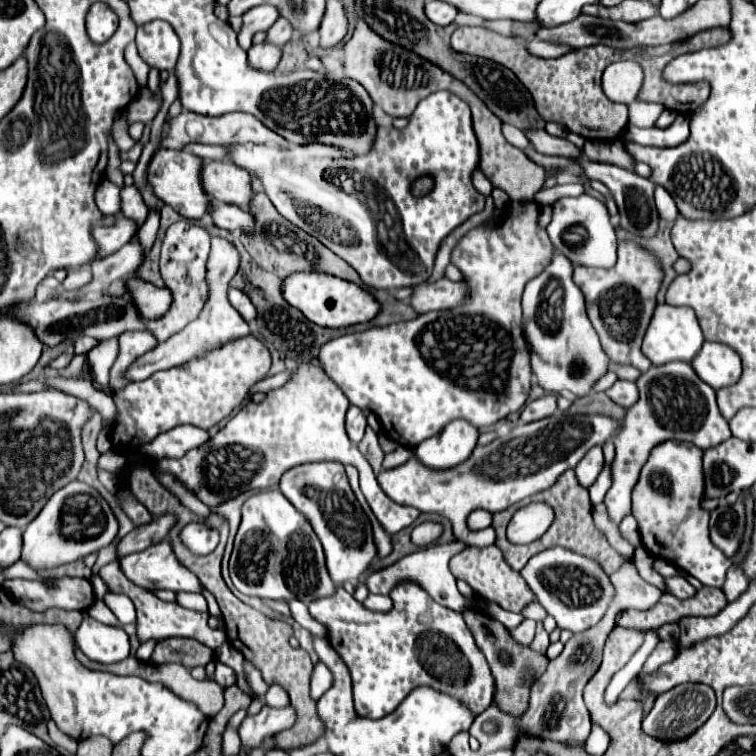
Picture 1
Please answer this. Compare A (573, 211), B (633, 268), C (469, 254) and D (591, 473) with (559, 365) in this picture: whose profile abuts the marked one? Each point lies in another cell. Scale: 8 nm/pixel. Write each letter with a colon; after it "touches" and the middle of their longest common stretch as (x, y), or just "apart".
A: touches (565, 256)
B: touches (588, 317)
C: touches (522, 314)
D: apart

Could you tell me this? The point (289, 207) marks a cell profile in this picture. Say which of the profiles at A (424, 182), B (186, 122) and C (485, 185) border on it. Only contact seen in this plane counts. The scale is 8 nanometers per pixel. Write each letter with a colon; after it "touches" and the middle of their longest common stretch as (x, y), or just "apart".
A: touches (428, 191)
B: touches (260, 144)
C: touches (476, 187)

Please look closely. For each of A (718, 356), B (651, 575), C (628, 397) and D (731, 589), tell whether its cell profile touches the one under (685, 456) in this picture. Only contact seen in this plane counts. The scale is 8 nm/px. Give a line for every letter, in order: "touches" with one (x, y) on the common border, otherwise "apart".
A: apart
B: touches (647, 550)
C: apart
D: touches (726, 573)

